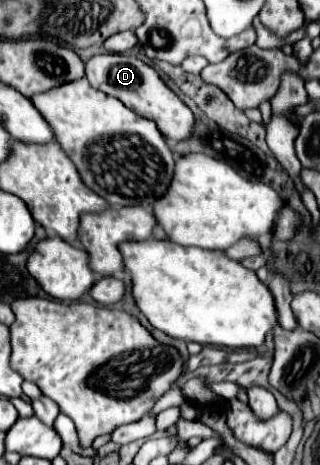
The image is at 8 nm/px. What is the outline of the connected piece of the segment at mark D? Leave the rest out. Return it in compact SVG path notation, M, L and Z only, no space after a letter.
M129 54L93 56L85 64L85 76L93 88L97 88L109 96L115 96L127 108L137 112L139 116L153 120L169 142L181 142L181 140L191 138L191 134L195 130L193 112L181 102L181 98L173 90L167 88L167 84L161 80L157 70L153 66L145 64L143 60L139 60L137 56L129 56Z

